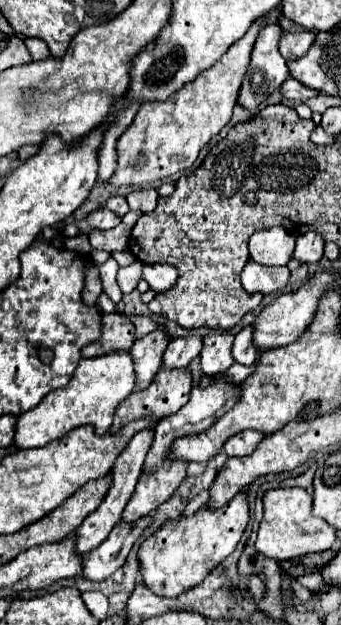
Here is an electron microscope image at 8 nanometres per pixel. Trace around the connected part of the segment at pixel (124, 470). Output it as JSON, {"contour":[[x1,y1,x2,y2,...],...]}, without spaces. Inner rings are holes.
{"contour":[[150,429,136,433,136,435,132,437,132,441,128,443,128,447,126,447,126,449,120,453,120,457,116,459,116,465,114,465,114,469,112,469,112,485,110,485,110,489,108,489,104,501,102,501,102,503,98,505,98,509,96,509,94,513,90,513,90,515,82,521,82,525,76,529,76,533,78,533,78,545,76,545,76,549,78,549,80,553,88,553,88,551,96,549,96,547,110,535,110,531,114,529,114,525,120,523,122,513,124,513,124,507,128,505,128,501,130,501,130,497,132,497,132,493,134,493,134,487,136,487,136,483,138,483,138,477,140,477,140,473,142,473,144,459,146,459,146,453,148,453,150,445,152,445,152,439,154,439,154,431,150,431]]}

